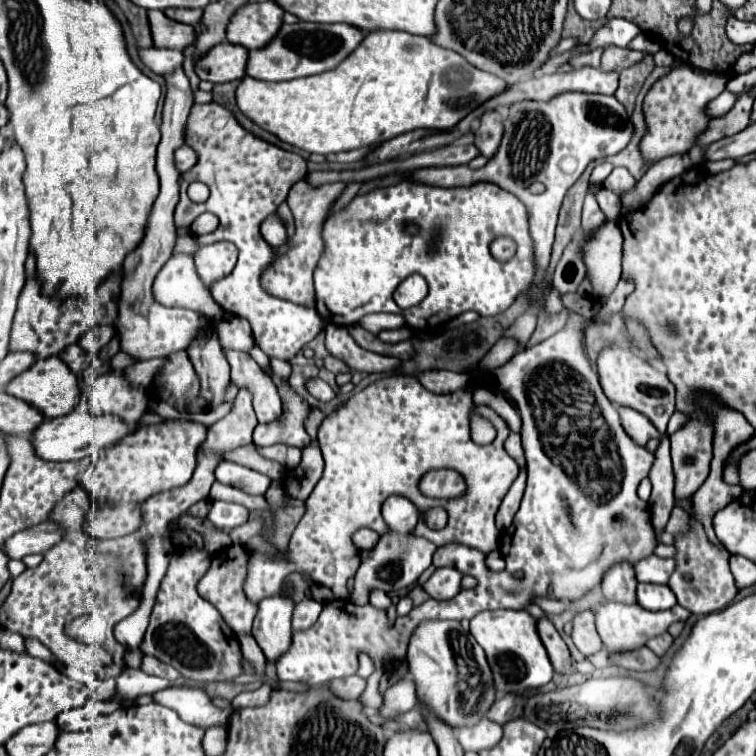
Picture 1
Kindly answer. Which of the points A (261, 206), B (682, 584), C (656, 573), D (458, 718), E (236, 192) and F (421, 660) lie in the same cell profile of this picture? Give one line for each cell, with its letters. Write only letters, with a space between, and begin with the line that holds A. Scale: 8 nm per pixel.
A E
B
C
D F

